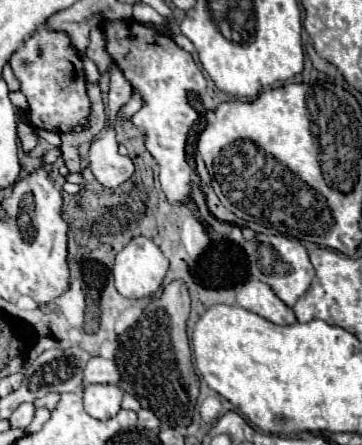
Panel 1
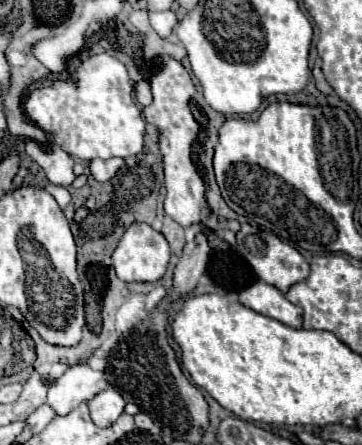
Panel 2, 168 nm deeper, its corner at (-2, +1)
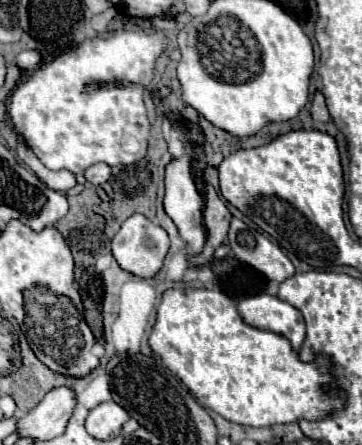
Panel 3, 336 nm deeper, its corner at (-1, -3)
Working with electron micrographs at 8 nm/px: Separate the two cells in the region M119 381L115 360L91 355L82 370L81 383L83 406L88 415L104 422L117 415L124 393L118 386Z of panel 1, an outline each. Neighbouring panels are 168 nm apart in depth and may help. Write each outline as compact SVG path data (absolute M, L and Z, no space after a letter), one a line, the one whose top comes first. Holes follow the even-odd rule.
M91 355L82 370L81 389L92 384L118 385L120 372L115 360L106 359L103 356Z
M92 384L81 391L84 409L94 419L105 422L121 409L124 392L118 385Z

